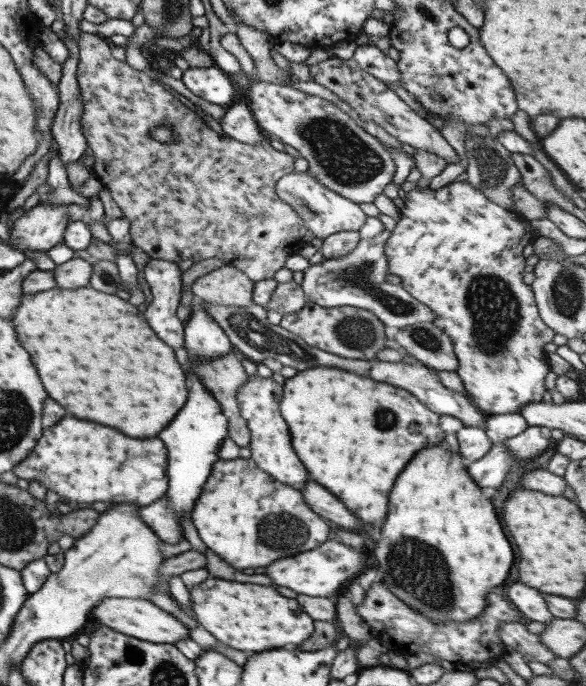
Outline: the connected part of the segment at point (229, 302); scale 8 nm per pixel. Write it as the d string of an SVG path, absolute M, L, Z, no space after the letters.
M230 265L217 269L195 279L191 285L195 300L223 306L249 305L254 282L241 270Z

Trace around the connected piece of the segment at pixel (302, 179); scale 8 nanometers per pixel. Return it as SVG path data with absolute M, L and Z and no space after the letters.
M304 173L284 174L277 179L275 185L275 196L292 206L292 209L301 217L306 230L312 232L315 238L325 238L334 231L358 231L363 222L365 222L365 214L359 208L357 203L345 200L339 194L335 194L317 182L315 178Z

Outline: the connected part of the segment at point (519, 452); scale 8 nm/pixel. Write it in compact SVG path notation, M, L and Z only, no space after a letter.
M528 426L521 434L505 439L502 444L509 451L511 458L529 462L547 448L549 437L550 430L545 426Z

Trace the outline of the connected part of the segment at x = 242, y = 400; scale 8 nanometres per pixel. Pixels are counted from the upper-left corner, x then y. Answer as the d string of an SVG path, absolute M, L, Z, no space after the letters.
M255 375L247 377L243 385L237 389L237 407L241 416L245 419L247 429L250 433L248 447L250 450L249 459L257 465L258 469L269 474L275 480L301 489L307 474L303 464L297 460L291 444L289 444L289 432L283 421L277 404L282 396L282 386L277 384L271 377L263 378Z

